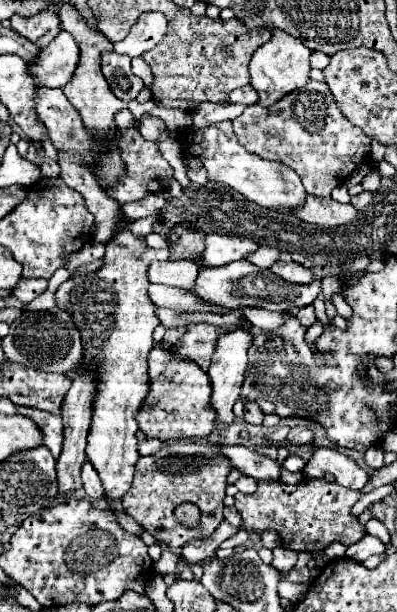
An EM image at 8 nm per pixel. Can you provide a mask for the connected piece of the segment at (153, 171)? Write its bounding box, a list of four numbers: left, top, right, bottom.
[108,127,172,205]

